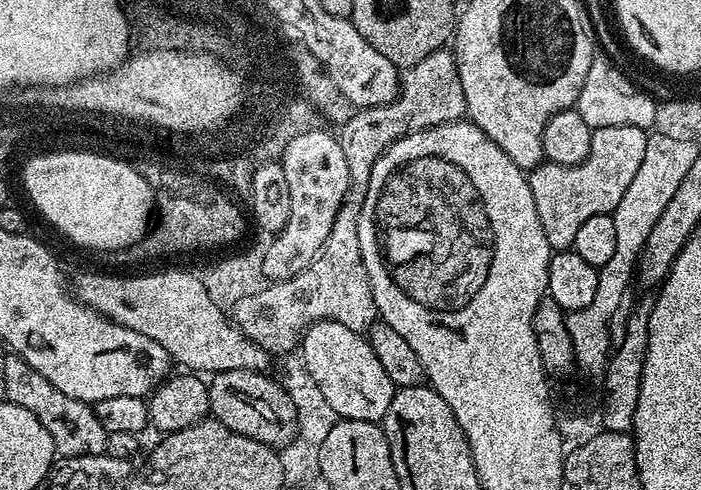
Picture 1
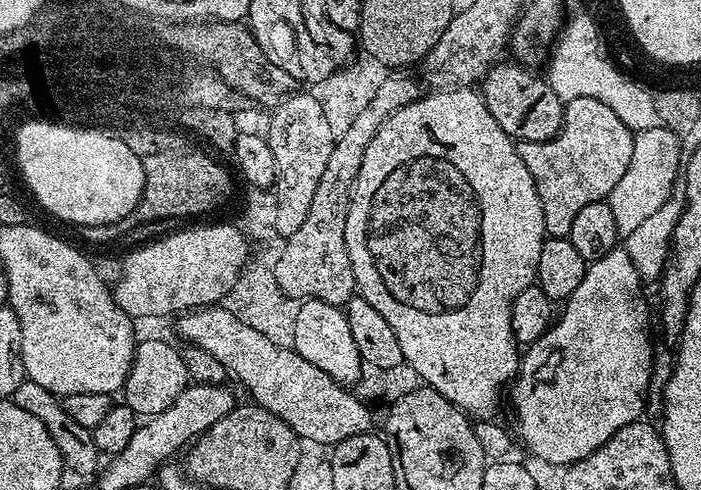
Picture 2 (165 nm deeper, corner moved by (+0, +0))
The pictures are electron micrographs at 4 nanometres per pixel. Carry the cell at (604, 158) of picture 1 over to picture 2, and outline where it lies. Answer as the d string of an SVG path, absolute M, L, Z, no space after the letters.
M574 98L564 106L564 124L560 133L546 142L517 143L516 149L534 178L542 202L544 230L549 237L567 237L578 210L590 202L607 200L610 190L626 174L630 153L634 151L633 131L603 102L594 98Z

